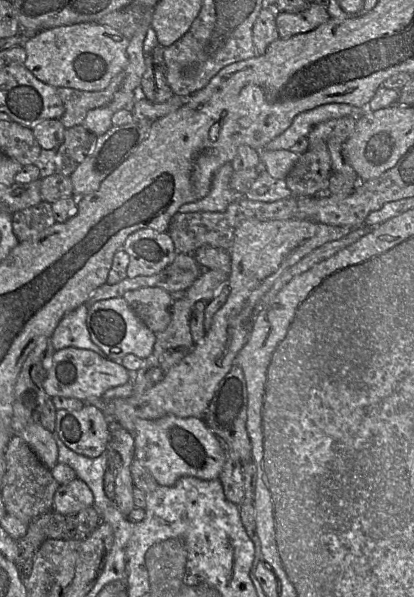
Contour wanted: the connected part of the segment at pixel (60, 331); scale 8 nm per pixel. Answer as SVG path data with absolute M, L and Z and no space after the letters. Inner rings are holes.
M85 302L62 318L51 337L54 350L75 347L91 350L103 358L109 359L91 340L86 324L87 312L88 309Z

